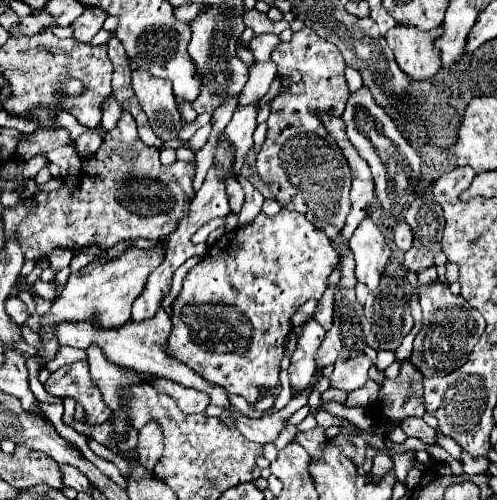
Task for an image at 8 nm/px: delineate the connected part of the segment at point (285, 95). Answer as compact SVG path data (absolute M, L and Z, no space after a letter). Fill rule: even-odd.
M304 27L290 41L278 43L272 59L278 63L278 75L288 75L292 85L272 99L268 133L256 159L256 171L284 209L302 213L334 241L350 213L350 169L340 147L324 133L324 125L320 125L316 113L320 109L326 113L344 113L348 101L344 57L336 45Z

